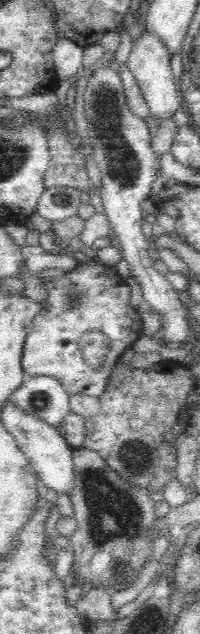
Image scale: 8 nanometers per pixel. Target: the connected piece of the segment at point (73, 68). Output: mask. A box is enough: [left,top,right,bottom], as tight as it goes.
[52,36,85,81]

